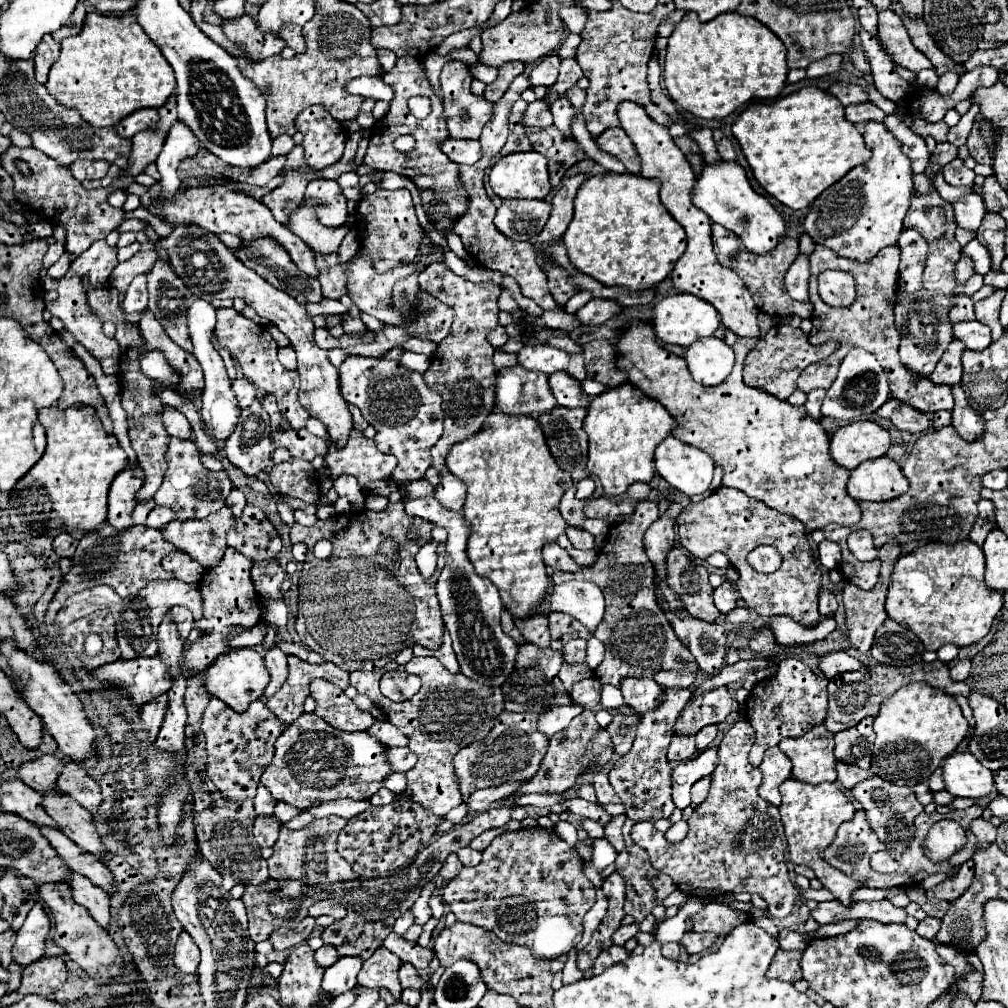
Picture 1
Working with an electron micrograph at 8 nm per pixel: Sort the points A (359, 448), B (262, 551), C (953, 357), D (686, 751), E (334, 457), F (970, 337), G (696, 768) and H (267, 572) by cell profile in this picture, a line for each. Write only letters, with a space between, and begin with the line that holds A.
A E
B
C
D
F
G
H

